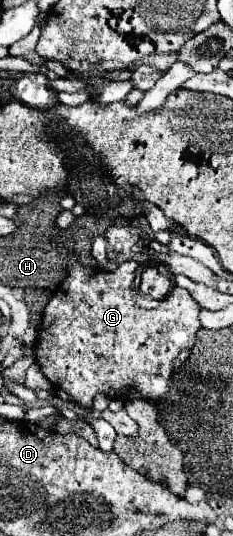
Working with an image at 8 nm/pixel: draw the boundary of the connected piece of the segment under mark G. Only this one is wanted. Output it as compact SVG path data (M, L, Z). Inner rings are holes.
M74 251L68 257L68 269L64 283L56 289L54 297L44 307L42 323L38 327L38 337L34 343L34 359L48 381L66 391L80 407L90 409L94 395L102 393L116 401L158 401L170 391L168 381L174 375L174 361L180 351L192 349L196 333L202 329L200 305L190 297L186 289L172 287L172 291L162 299L162 305L152 311L142 311L132 301L130 291L122 291L122 285L134 283L134 273L138 269L136 261L124 261L114 273L84 267L76 261Z

